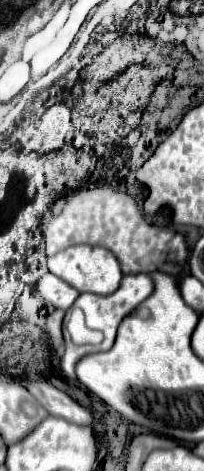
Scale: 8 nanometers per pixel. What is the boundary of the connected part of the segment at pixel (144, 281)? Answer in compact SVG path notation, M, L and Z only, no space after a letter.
M143 273L128 274L121 279L119 289L117 289L115 293L111 293L111 295L87 295L87 293L83 293L83 295L79 295L79 297L75 299L73 307L83 309L87 325L89 325L89 327L95 327L95 329L101 329L103 335L105 335L103 343L97 345L97 347L93 347L93 351L107 351L107 349L113 347L113 343L115 343L115 333L117 333L117 327L119 327L121 319L123 319L127 313L131 313L139 303L143 303L143 301L151 295L153 290L154 283L149 275Z

